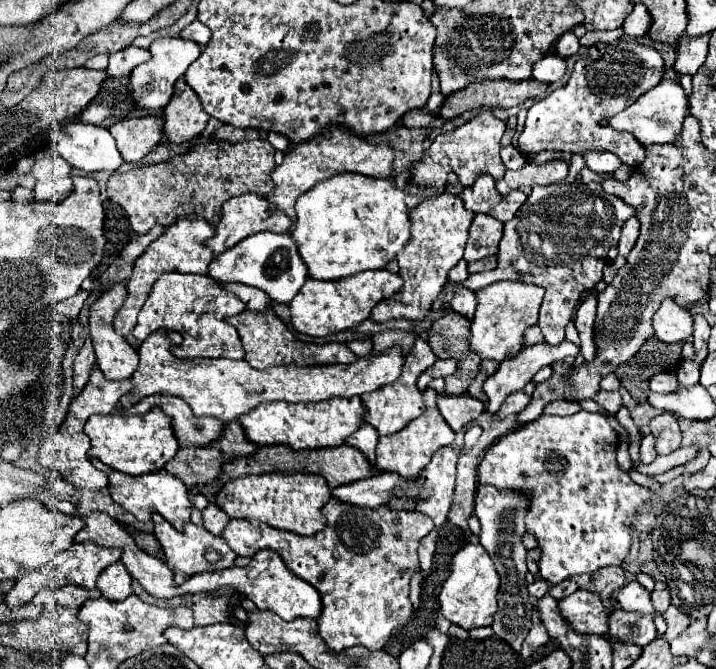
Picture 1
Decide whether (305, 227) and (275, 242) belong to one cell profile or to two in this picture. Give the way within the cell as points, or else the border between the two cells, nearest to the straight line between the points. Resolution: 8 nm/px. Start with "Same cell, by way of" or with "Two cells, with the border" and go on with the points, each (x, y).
Two cells, with the border (291, 231), (291, 235), (298, 245), (299, 253), (307, 264), (308, 276)

